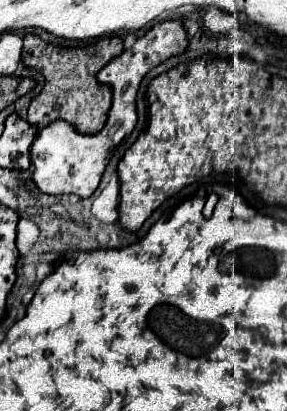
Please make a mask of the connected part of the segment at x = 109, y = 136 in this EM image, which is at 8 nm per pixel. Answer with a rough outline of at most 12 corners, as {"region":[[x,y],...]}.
{"region":[[182,21],[156,23],[98,81],[112,87],[106,127],[66,121],[30,147],[42,193],[90,197],[136,125],[136,91],[184,53]]}

